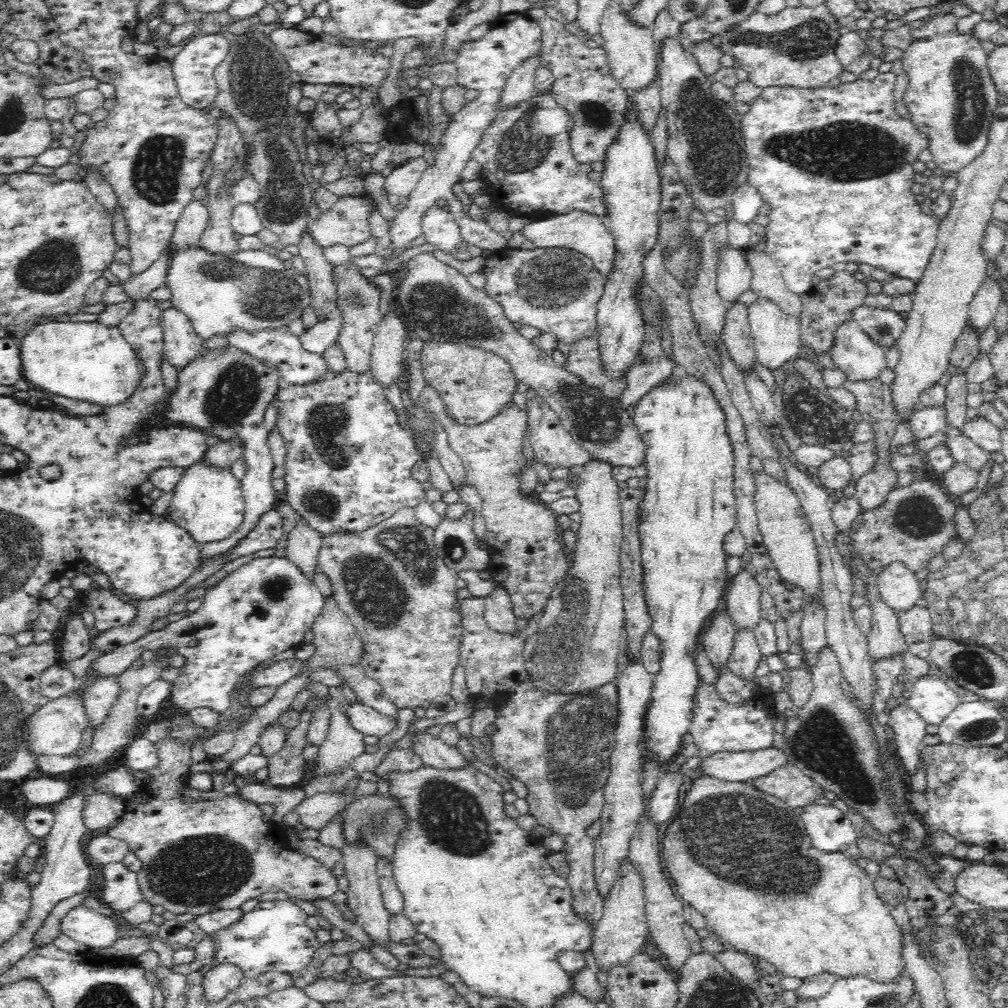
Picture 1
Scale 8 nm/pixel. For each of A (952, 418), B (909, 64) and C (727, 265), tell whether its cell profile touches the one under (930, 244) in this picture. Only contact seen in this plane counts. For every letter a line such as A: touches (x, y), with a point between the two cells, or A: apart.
A: apart
B: touches (917, 131)
C: apart

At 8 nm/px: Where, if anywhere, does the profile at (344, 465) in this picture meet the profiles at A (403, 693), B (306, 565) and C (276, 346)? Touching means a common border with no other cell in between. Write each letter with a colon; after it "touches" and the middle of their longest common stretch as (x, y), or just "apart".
A: touches (368, 526)
B: touches (311, 526)
C: touches (309, 383)

